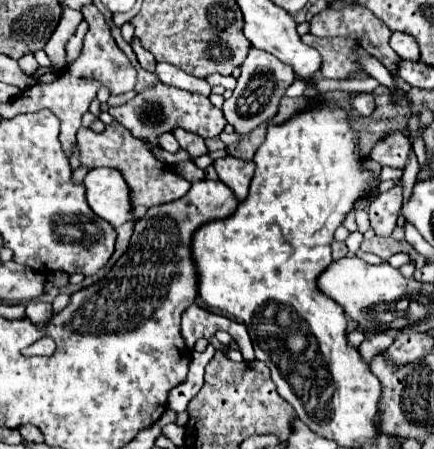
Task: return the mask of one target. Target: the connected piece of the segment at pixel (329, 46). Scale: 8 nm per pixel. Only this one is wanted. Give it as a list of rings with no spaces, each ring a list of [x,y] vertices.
[[[305,34],[305,36],[301,36],[301,40],[309,46],[313,46],[321,54],[321,58],[323,58],[321,74],[325,78],[347,78],[351,72],[361,70],[355,64],[355,56],[353,56],[353,48],[357,46],[355,40],[317,38],[313,34]]]

